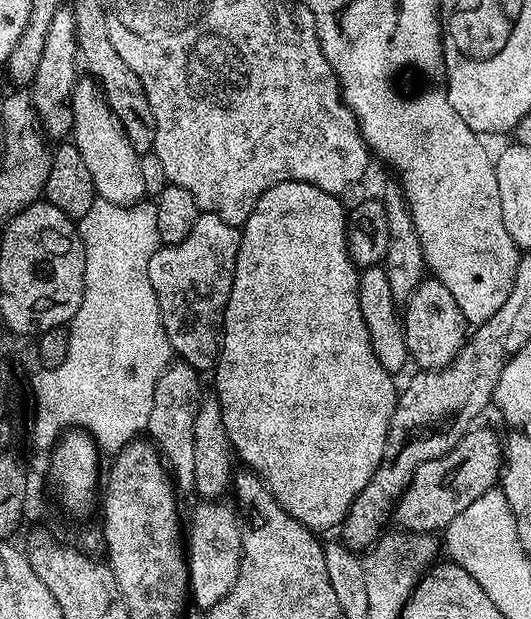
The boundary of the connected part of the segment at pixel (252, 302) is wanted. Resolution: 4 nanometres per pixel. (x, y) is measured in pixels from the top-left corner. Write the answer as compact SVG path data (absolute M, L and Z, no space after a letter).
M287 181L286 183L278 183L274 187L270 187L270 191L266 191L266 195L262 195L262 199L258 199L254 211L250 211L250 215L244 220L242 226L240 250L238 251L238 259L236 260L232 290L230 291L230 299L226 303L226 311L224 312L224 332L220 339L220 356L216 358L216 364L214 366L214 374L216 373L216 390L214 390L214 396L220 403L222 427L226 427L228 444L234 450L235 456L239 458L239 460L241 457L241 459L244 460L243 464L251 469L253 473L257 473L258 476L260 476L261 481L264 482L264 486L274 495L274 499L278 499L282 511L286 511L291 517L298 519L298 523L302 523L305 527L313 531L332 529L335 525L336 528L343 526L344 516L350 511L354 499L362 491L362 487L366 487L366 483L370 483L374 471L382 463L382 451L386 447L388 424L396 410L398 385L392 382L395 381L393 374L384 370L382 363L378 361L378 355L374 353L374 347L370 341L370 331L366 329L366 319L362 317L362 307L358 301L359 290L360 269L353 263L352 256L348 250L348 210L344 208L344 204L341 203L339 196L335 193L322 191L322 187L314 187L310 183L302 183L301 181Z

